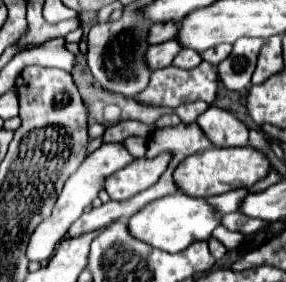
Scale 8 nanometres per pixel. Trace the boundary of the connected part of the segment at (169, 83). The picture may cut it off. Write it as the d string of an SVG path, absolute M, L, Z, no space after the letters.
M206 62L192 70L168 66L162 70L154 70L148 88L138 92L134 100L138 104L166 108L176 108L180 104L188 104L194 100L204 100L212 104L212 100L216 98L216 88L218 88L216 68L212 68Z

